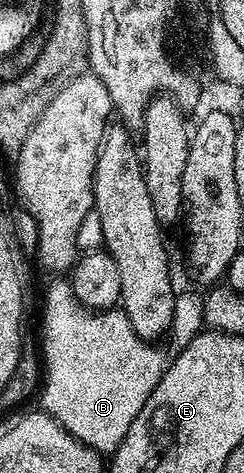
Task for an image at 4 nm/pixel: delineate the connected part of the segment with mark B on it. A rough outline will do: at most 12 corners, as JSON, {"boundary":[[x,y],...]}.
{"boundary":[[44,295],[39,406],[115,452],[170,355],[123,310]]}

